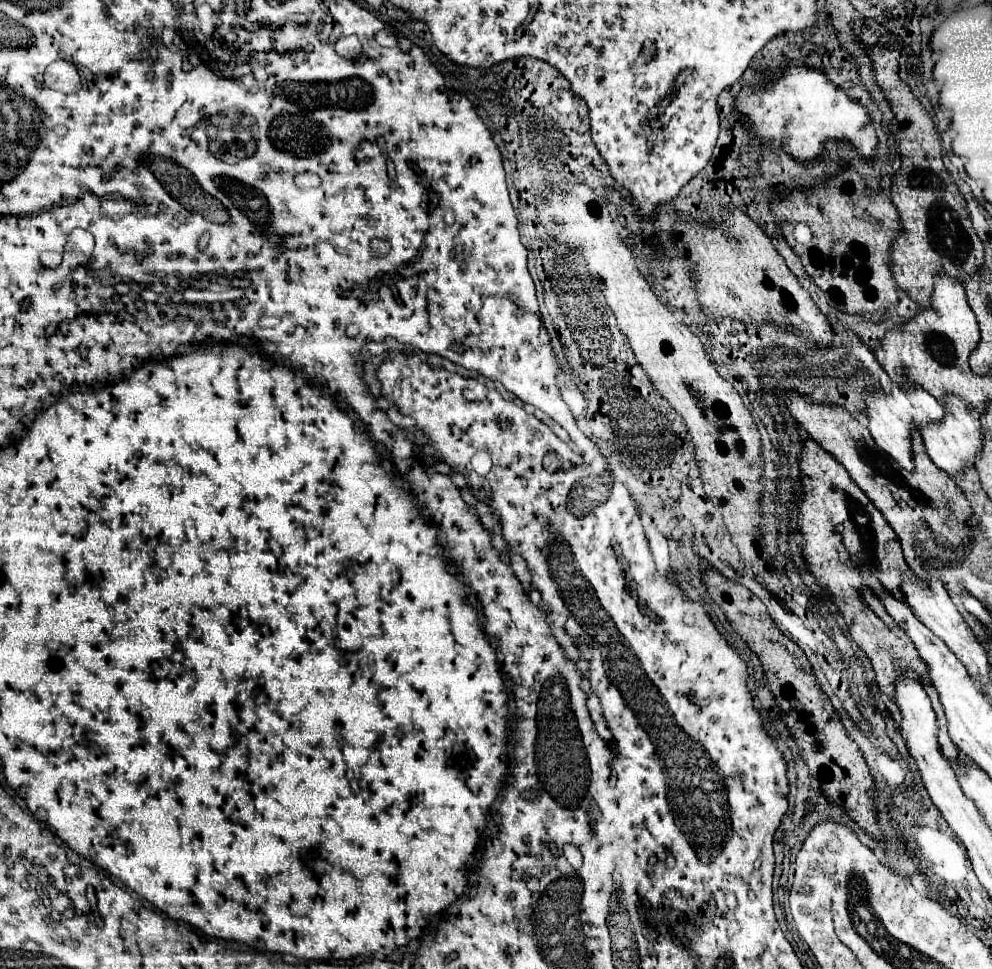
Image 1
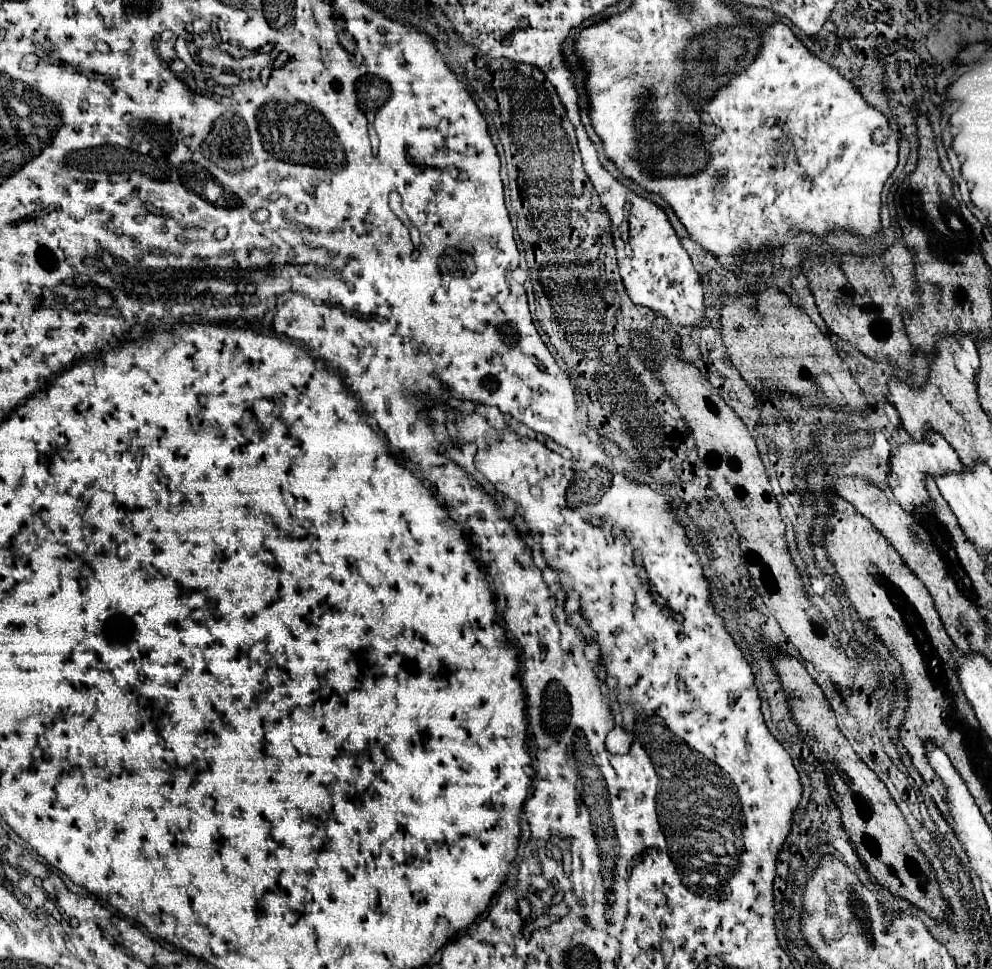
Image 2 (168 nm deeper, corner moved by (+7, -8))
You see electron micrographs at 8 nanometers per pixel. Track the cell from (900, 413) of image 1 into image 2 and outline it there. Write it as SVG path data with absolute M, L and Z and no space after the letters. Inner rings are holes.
M928 432L924 442L910 442L900 444L898 452L894 454L890 468L888 468L888 484L890 484L890 496L894 502L898 502L908 514L914 514L918 506L924 506L930 502L930 496L926 492L926 478L938 478L944 474L960 474L962 462L956 454L956 450L936 432Z

